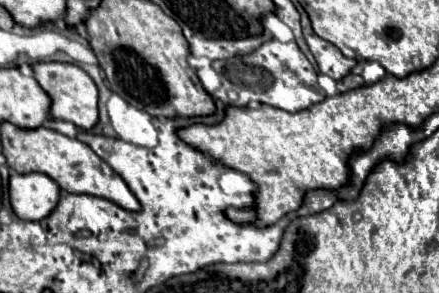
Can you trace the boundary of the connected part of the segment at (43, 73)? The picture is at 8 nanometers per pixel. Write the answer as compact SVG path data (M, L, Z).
M37 62L33 64L35 80L51 98L51 116L57 120L67 120L79 126L81 130L89 130L97 122L97 86L91 76L75 64L61 62Z

